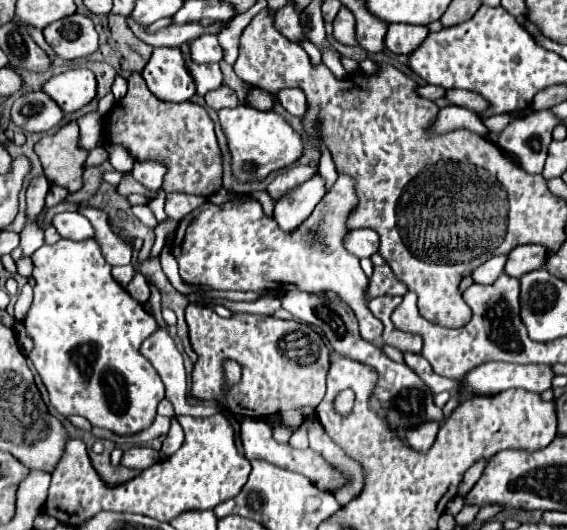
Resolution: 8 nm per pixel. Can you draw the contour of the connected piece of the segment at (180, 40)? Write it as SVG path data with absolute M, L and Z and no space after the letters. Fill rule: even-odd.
M129 19L129 27L133 29L133 33L137 37L141 37L145 43L153 45L153 47L181 47L183 43L189 43L201 35L217 35L219 31L223 31L225 27L229 25L229 21L217 21L217 23L211 23L211 25L199 25L199 23L190 23L183 26L170 25L157 31L157 33L151 33L144 30L143 25Z

